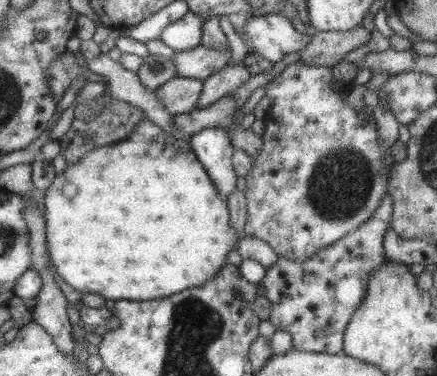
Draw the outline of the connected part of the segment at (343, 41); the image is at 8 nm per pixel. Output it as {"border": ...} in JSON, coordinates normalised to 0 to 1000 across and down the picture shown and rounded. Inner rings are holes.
{"border":[[[828,64],[808,80],[728,82],[712,96],[709,112],[682,136],[682,168],[732,178],[755,178],[785,160],[801,133],[835,117],[851,85]]]}

